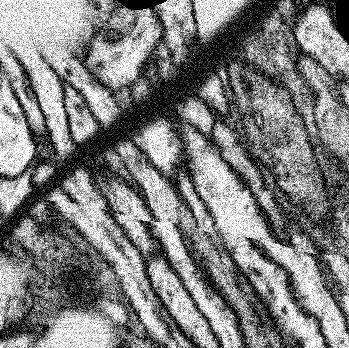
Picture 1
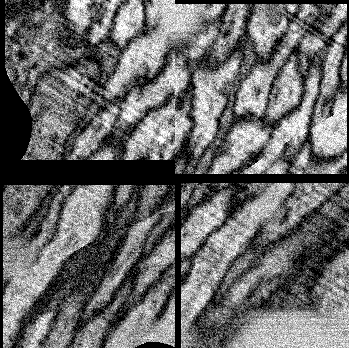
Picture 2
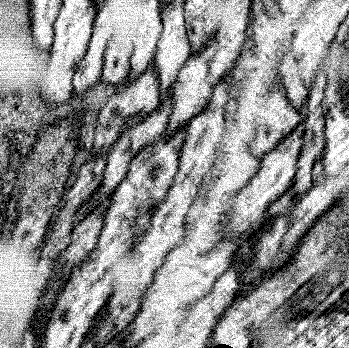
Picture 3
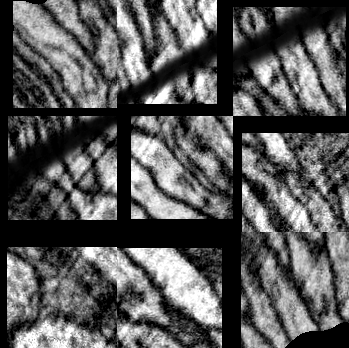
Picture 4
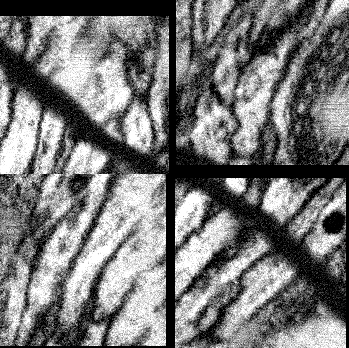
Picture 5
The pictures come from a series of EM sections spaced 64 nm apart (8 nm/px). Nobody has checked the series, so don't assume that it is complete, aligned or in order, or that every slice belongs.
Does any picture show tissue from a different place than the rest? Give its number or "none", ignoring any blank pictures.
none

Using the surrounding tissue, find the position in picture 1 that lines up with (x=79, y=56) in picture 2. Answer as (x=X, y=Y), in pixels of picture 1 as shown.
(x=264, y=88)

